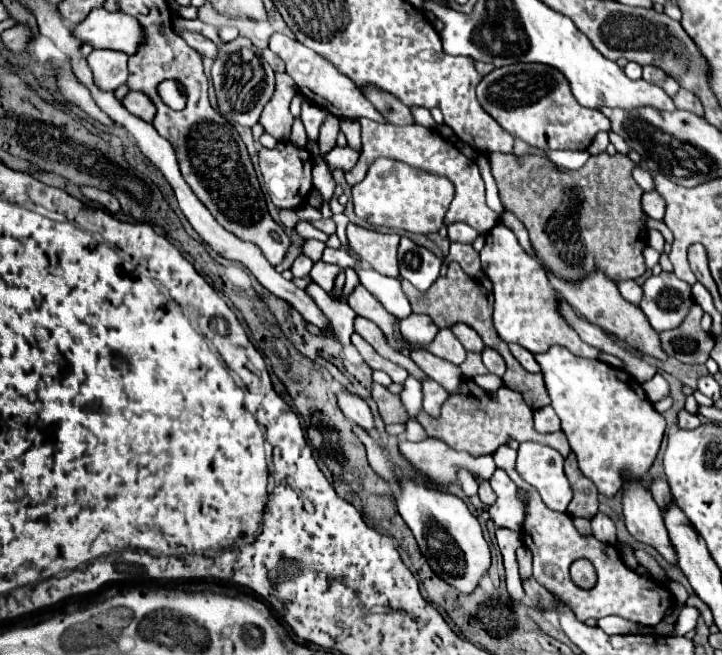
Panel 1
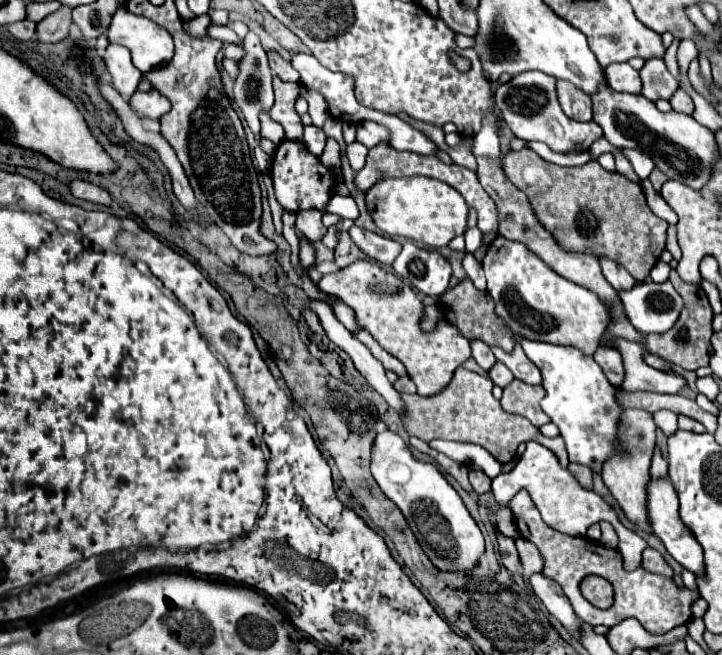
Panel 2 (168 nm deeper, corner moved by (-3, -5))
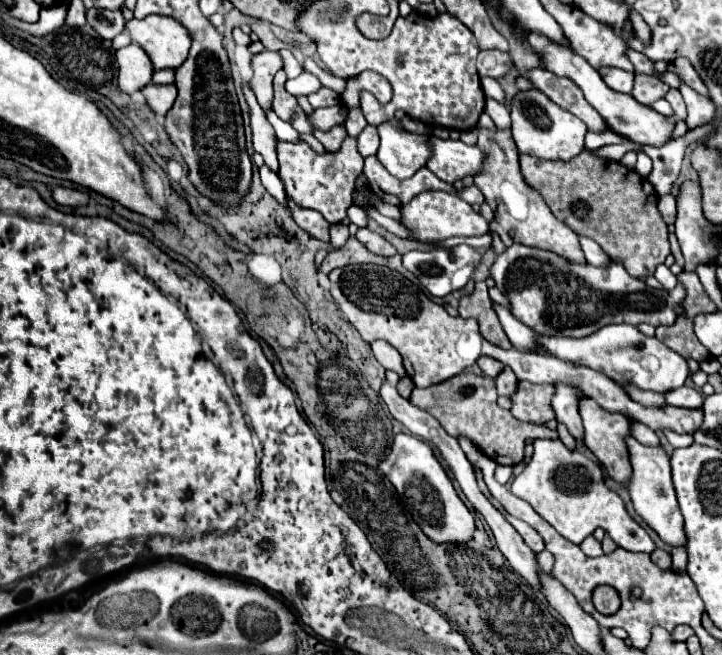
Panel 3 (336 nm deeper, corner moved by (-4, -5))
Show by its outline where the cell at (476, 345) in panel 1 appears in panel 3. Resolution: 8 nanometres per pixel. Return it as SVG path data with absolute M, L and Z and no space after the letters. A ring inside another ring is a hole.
M489 356L479 358L479 360L477 360L477 364L479 364L479 368L483 370L483 374L485 374L485 376L491 376L491 378L495 378L495 376L503 370L503 364L501 364L501 362L497 362L495 358L489 358Z

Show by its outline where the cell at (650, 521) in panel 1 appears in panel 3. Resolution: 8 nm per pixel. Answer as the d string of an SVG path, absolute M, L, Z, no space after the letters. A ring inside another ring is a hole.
M591 398L579 402L579 412L585 426L585 446L595 454L599 464L605 468L605 472L621 486L627 486L631 478L631 466L629 466L629 452L625 446L625 438L631 436L633 420L625 414L611 414L603 410L599 404L595 404Z

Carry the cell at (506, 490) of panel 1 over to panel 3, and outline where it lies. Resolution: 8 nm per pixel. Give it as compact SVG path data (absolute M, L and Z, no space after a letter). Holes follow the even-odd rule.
M533 440L533 458L527 468L513 478L511 492L529 502L563 538L581 544L595 528L603 528L617 546L631 552L655 550L649 534L627 514L623 500L603 482L603 470L583 454L569 452L561 440Z

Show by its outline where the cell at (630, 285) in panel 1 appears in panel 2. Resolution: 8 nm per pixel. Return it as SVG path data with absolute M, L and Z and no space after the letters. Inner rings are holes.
M598 258L598 260L600 260L600 268L602 268L604 278L616 290L622 290L622 288L628 288L628 286L634 286L636 284L636 280L620 264L616 264L614 260L610 260L610 258Z

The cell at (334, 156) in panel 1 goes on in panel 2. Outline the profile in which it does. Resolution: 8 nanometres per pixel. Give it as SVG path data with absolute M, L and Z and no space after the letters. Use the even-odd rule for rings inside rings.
M358 140L352 142L352 144L346 148L346 156L348 156L348 160L350 160L350 166L352 166L356 172L364 166L366 154L368 154L368 148L366 148L364 144L360 144Z

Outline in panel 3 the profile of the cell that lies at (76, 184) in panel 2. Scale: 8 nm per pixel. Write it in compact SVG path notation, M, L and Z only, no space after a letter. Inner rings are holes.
M57 186L57 188L53 188L53 200L63 206L87 206L89 194L83 190L77 190L77 188Z

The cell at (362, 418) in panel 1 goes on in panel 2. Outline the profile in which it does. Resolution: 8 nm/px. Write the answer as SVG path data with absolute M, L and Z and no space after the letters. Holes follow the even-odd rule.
M386 430L378 434L372 448L370 470L382 492L402 510L408 526L418 538L430 562L440 570L472 570L484 554L484 536L472 520L458 492L446 482L440 470L424 460L416 460L402 436Z

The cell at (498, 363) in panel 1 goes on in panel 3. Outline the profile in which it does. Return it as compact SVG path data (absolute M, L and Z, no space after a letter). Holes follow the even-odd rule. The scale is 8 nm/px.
M505 366L505 368L501 370L501 374L495 378L495 384L497 384L497 392L499 392L499 396L511 396L511 394L515 392L517 382L519 382L519 380L515 378L513 370Z

